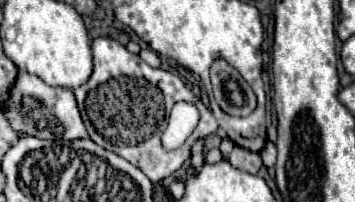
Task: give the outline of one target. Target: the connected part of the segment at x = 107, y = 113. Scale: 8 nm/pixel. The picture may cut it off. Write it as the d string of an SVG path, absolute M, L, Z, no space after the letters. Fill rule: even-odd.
M96 37L92 41L92 55L94 71L90 79L86 81L86 85L74 89L86 131L96 145L128 159L152 183L160 183L162 179L172 177L190 159L190 147L196 137L208 137L218 129L212 111L208 111L208 107L178 75L150 67L140 59L140 55L130 53L122 43L110 37ZM176 101L190 101L200 109L200 133L192 135L178 149L166 151L160 145L160 135L166 127L166 115Z

